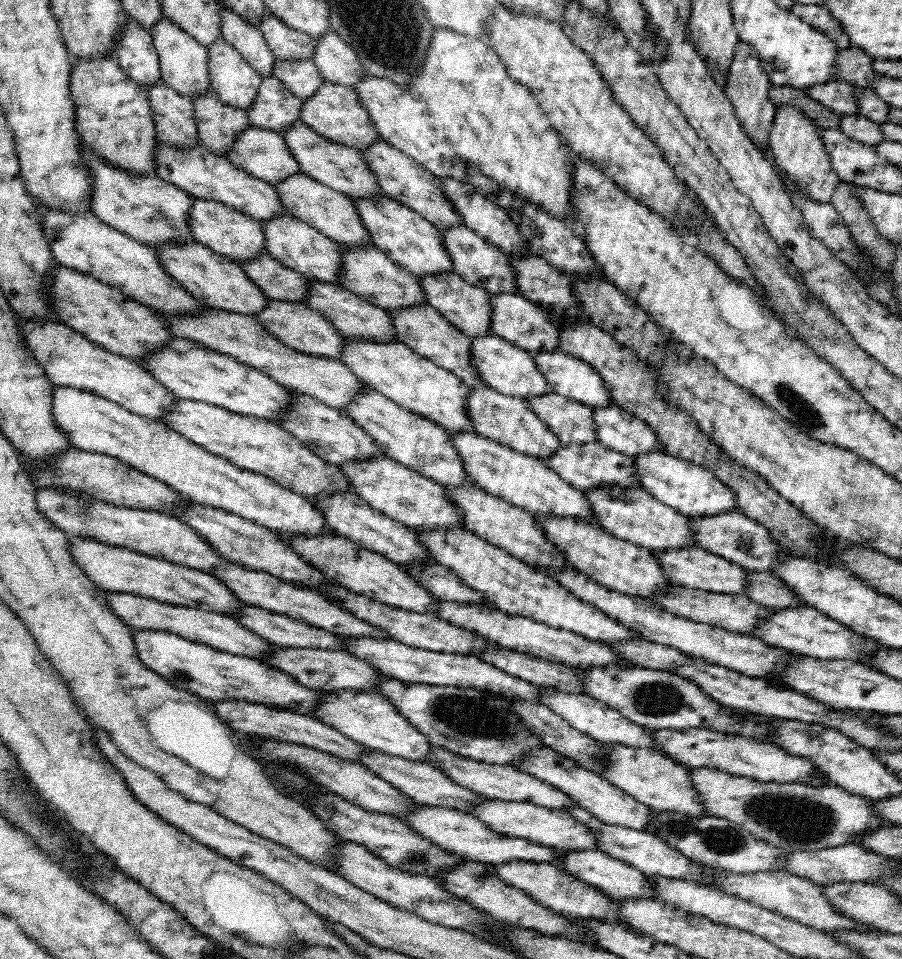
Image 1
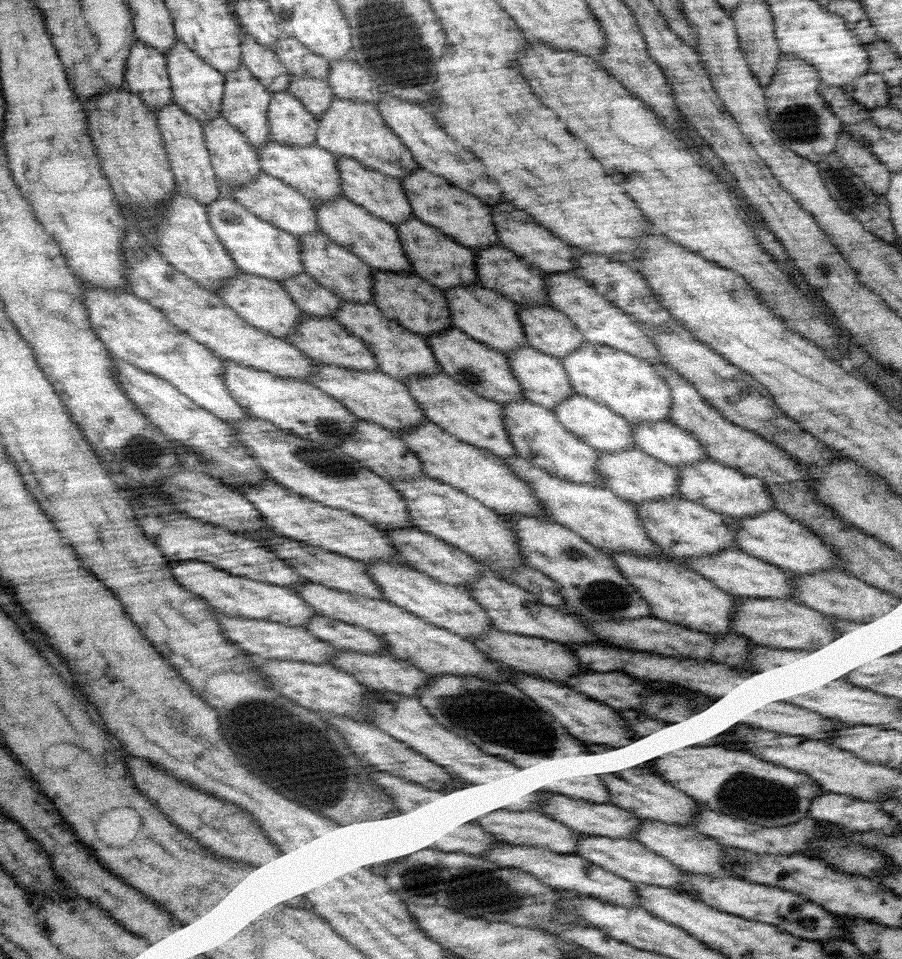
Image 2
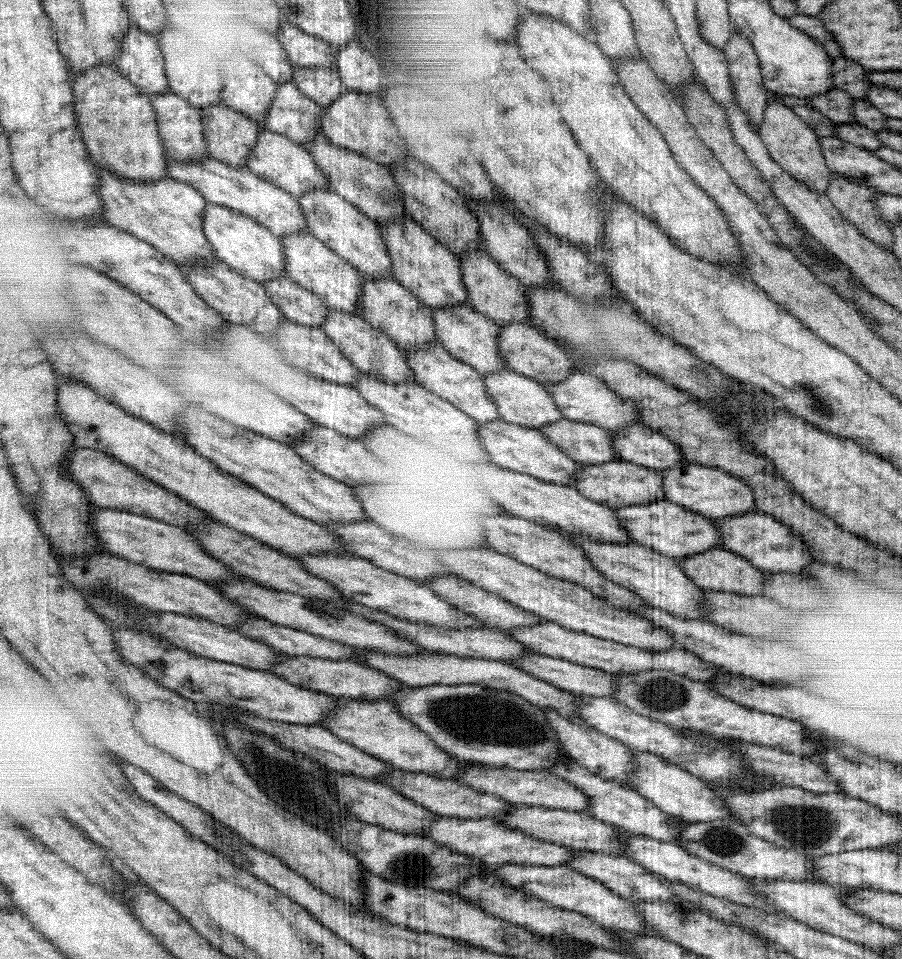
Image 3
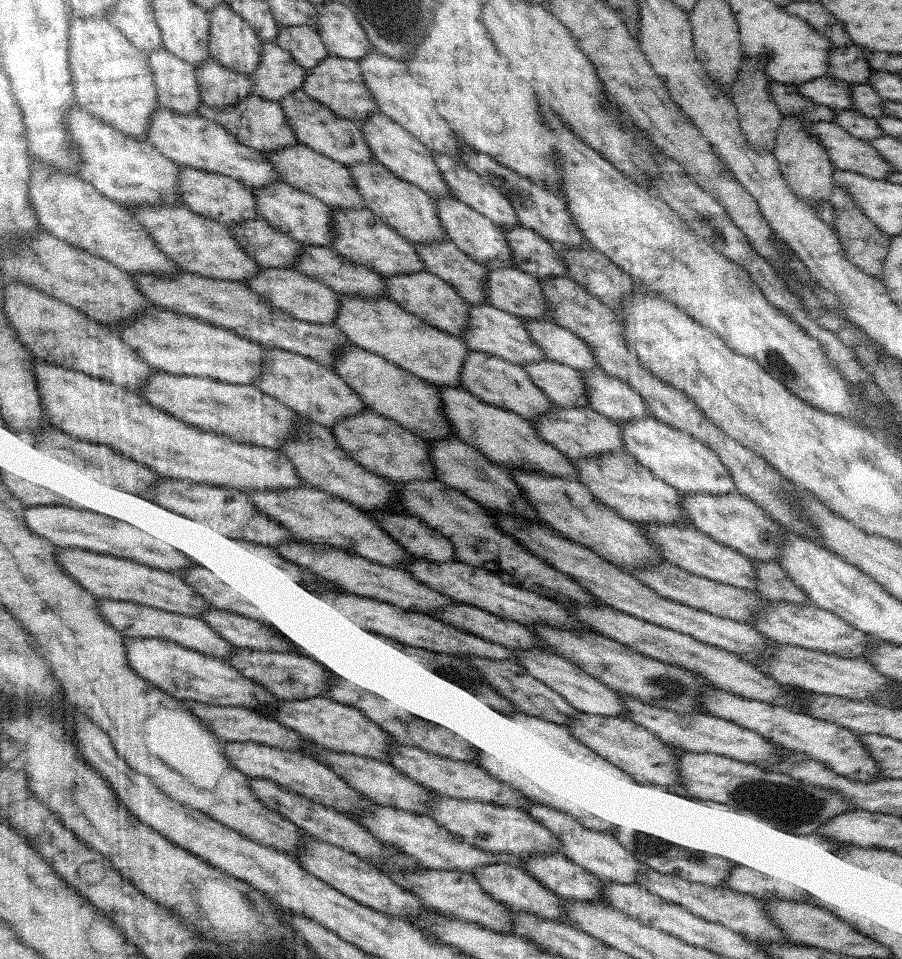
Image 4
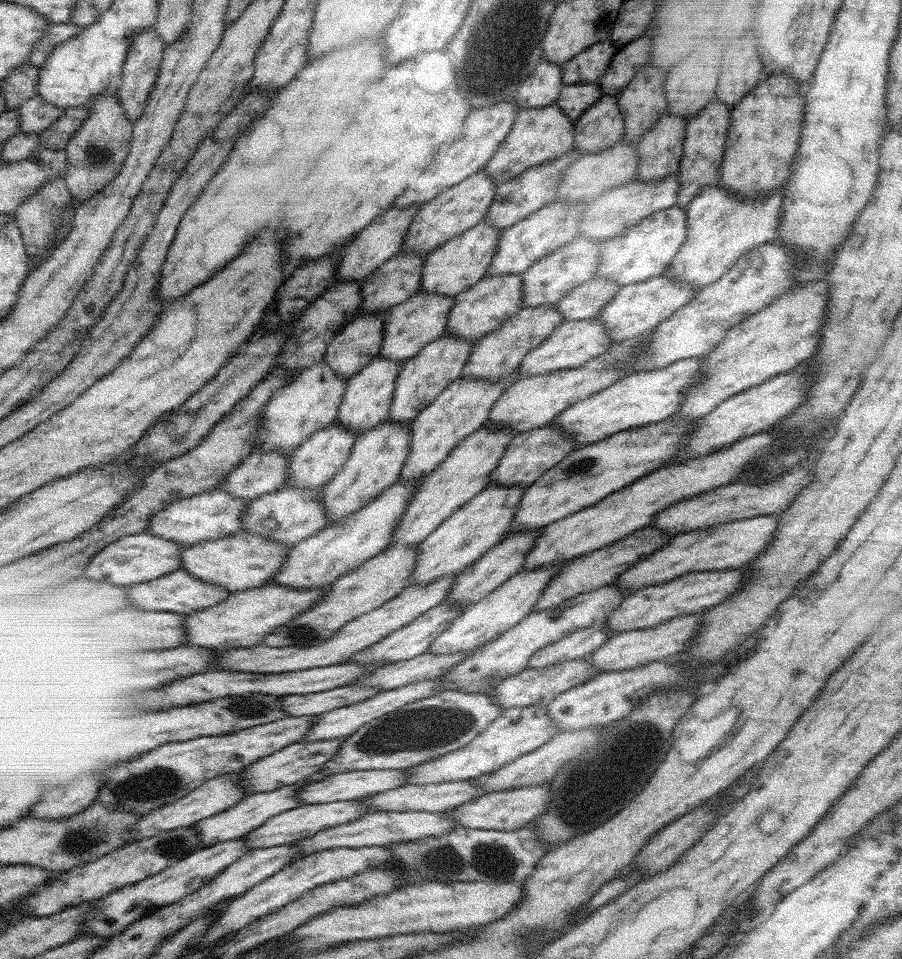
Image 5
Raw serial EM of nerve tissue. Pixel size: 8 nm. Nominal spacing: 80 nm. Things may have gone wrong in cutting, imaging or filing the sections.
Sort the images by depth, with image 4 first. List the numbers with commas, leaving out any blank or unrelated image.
4, 1, 3, 5, 2

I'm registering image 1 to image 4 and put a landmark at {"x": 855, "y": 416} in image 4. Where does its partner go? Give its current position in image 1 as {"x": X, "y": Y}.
{"x": 855, "y": 439}

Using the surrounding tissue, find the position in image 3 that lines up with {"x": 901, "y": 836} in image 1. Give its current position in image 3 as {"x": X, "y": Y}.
{"x": 901, "y": 838}

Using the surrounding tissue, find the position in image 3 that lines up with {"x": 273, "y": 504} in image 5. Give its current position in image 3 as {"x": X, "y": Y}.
{"x": 649, "y": 480}

